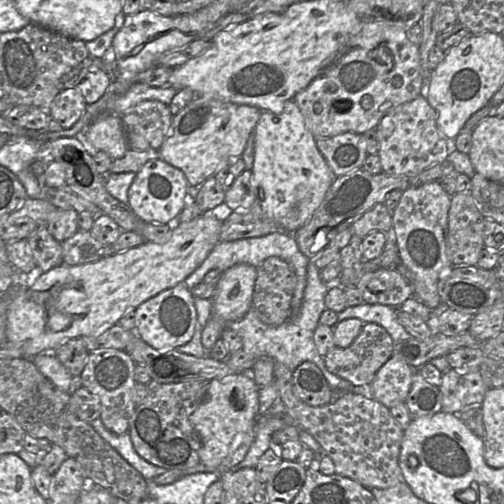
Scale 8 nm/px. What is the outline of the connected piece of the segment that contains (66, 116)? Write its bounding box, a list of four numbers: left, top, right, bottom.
[47,88,87,129]

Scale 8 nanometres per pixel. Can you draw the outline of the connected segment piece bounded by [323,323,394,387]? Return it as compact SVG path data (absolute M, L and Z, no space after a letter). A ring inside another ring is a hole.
M366 323L350 346L334 347L323 358L330 372L349 381L355 387L366 387L370 385L378 370L392 356L393 343L391 336L382 326Z

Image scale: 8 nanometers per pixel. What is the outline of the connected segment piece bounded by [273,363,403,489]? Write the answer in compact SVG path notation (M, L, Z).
M275 363L273 383L278 390L279 398L285 405L288 415L297 421L299 426L295 427L302 427L308 431L333 460L336 474L350 478L366 488L386 489L403 481L398 461L403 430L392 417L388 408L373 398L366 398L360 393L353 392L343 393L336 401L325 406L310 406L294 395L292 372L284 364Z

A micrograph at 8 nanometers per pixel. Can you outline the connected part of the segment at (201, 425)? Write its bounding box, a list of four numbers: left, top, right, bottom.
[190,373,259,468]

